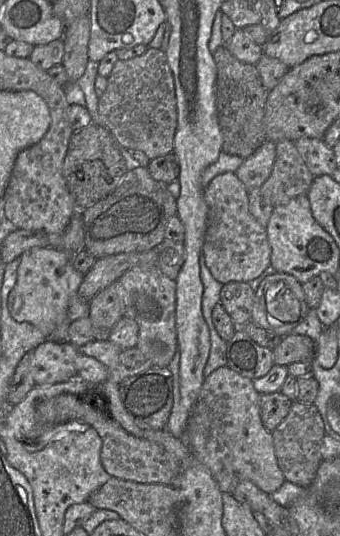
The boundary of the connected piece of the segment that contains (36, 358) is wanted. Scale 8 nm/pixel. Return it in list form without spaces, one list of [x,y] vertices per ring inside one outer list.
[[[47,340],[30,351],[30,372],[35,385],[59,383],[77,374],[75,360],[80,348],[71,342]]]

